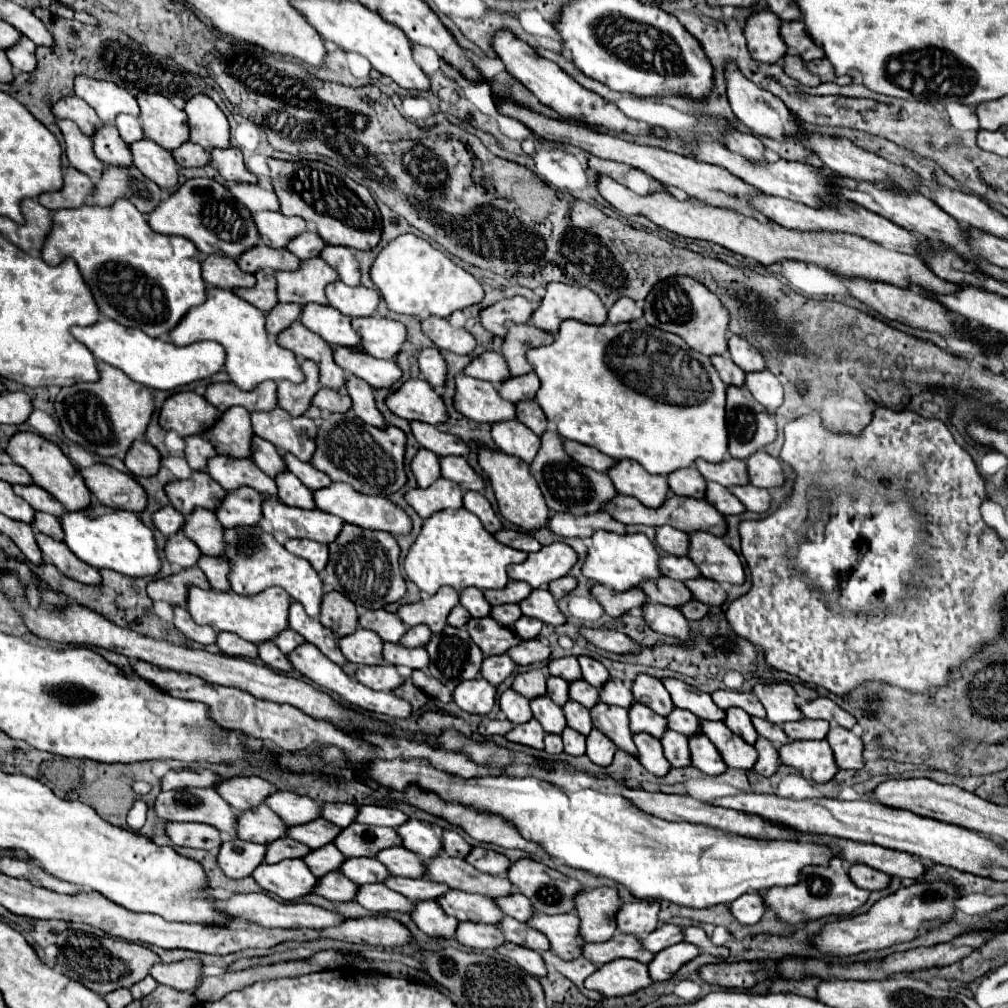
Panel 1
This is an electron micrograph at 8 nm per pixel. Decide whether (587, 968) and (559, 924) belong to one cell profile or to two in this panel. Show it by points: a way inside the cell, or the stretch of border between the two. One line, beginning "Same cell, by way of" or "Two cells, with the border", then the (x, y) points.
Two cells, with the border (550, 950), (552, 950), (558, 957), (561, 957), (566, 961), (579, 959), (581, 956), (583, 956)

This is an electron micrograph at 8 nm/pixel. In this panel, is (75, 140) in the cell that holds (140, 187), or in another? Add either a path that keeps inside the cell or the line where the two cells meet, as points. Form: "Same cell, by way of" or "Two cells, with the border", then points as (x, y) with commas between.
Two cells, with the border (95, 184), (97, 184), (97, 182), (102, 178), (102, 173), (104, 172), (105, 166)

